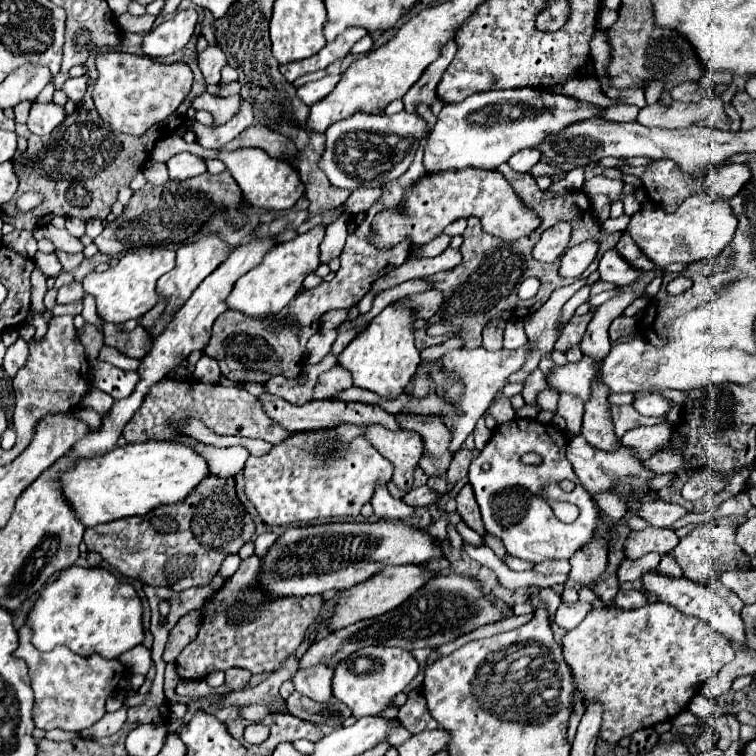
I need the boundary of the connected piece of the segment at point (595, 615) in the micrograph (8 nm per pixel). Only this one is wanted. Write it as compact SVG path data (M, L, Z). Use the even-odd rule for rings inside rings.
M656 602L646 604L636 610L624 608L592 608L584 620L562 636L562 656L572 670L574 680L574 698L570 712L576 710L576 702L582 696L582 702L588 704L592 700L604 706L602 726L598 738L604 742L618 742L624 736L630 736L636 730L650 728L658 722L672 720L680 712L684 712L690 700L700 692L702 684L734 658L734 652L724 636L714 632L704 620L682 614L678 608Z

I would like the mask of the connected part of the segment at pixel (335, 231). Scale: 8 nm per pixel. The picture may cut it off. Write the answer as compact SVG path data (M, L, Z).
M342 214L334 224L326 226L326 236L320 244L320 264L328 264L332 258L340 256L348 236L346 222L348 222L348 214Z

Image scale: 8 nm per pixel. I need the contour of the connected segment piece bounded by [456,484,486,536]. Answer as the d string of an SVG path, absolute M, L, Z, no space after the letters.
M466 484L458 494L456 494L456 512L462 516L462 520L474 530L478 532L480 536L486 534L484 530L484 524L482 524L482 518L480 518L480 508L476 504L476 498L474 498L474 492L470 488L470 484Z

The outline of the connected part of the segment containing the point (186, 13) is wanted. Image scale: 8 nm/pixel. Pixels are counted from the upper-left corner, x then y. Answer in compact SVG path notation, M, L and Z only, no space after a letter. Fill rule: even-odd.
M192 8L176 12L174 16L166 18L162 24L152 28L144 36L142 52L150 58L174 54L184 48L188 44L188 40L192 38L196 20L198 20L198 16Z

